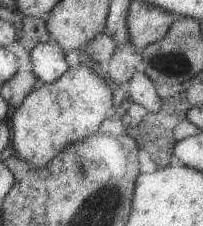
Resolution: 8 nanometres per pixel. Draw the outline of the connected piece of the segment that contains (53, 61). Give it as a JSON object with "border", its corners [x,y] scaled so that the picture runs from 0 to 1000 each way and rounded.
{"border":[[[261,181],[182,195],[143,235],[148,270],[128,296],[217,372],[246,372],[335,310],[315,235]]]}

